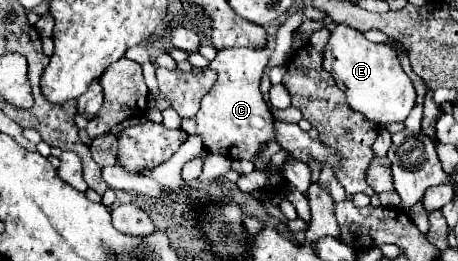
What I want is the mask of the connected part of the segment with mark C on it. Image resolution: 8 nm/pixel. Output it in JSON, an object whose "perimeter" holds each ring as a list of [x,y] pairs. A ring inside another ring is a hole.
{"perimeter":[[[278,26],[268,28],[268,48],[254,50],[254,48],[228,48],[216,54],[210,62],[210,68],[218,74],[214,88],[202,98],[202,106],[194,118],[182,118],[182,130],[186,134],[196,134],[202,138],[204,148],[210,154],[224,154],[234,160],[252,160],[258,152],[260,144],[274,142],[272,122],[274,116],[260,94],[260,76],[262,68],[266,66],[274,46],[276,46],[276,32]]]}

